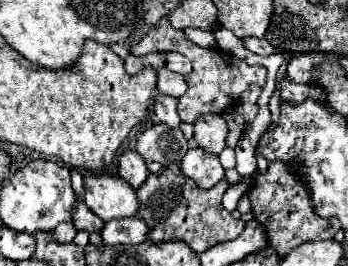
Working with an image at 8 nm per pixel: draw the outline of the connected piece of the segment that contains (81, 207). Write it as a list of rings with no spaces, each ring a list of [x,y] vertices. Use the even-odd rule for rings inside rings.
[[[76,199],[74,205],[74,213],[72,213],[72,223],[76,229],[86,229],[86,231],[100,231],[104,227],[104,221],[100,221],[100,217],[96,217],[82,199]]]

